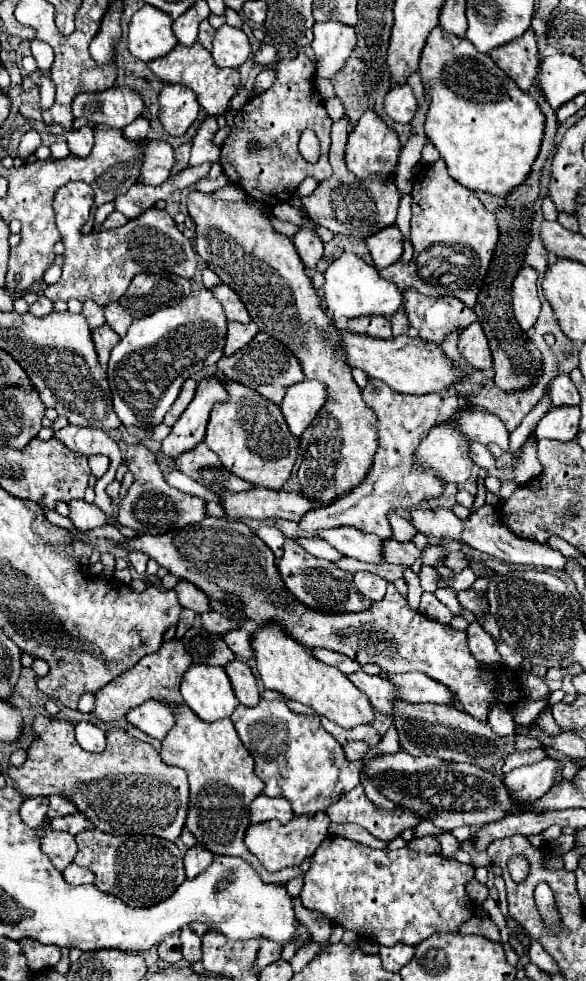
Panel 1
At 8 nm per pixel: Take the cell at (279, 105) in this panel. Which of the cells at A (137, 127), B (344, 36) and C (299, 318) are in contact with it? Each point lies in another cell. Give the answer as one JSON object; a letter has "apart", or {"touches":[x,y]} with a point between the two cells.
{"A":"apart","B":{"touches":[314,68]},"C":{"touches":[260,200]}}

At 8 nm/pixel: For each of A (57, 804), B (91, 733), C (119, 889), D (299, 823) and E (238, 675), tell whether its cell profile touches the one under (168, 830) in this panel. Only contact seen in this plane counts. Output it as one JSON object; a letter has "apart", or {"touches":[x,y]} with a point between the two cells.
{"A":{"touches":[66,799]},"B":{"touches":[85,749]},"C":{"touches":[131,834]},"D":"apart","E":"apart"}

